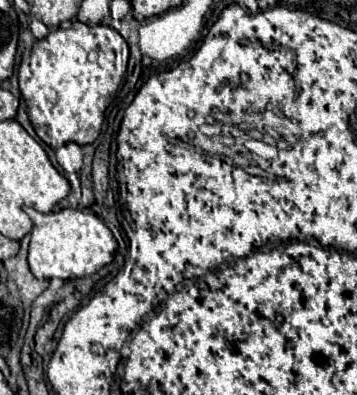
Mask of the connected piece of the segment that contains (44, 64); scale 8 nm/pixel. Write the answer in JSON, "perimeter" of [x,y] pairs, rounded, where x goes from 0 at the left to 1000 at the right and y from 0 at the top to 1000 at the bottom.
{"perimeter":[[[199,51],[188,71],[160,71],[104,101],[87,142],[53,172],[53,223],[104,344],[137,375],[165,375],[188,359],[221,370],[266,359],[311,228],[333,228],[350,197],[356,147],[361,116],[311,66],[244,66]]]}

